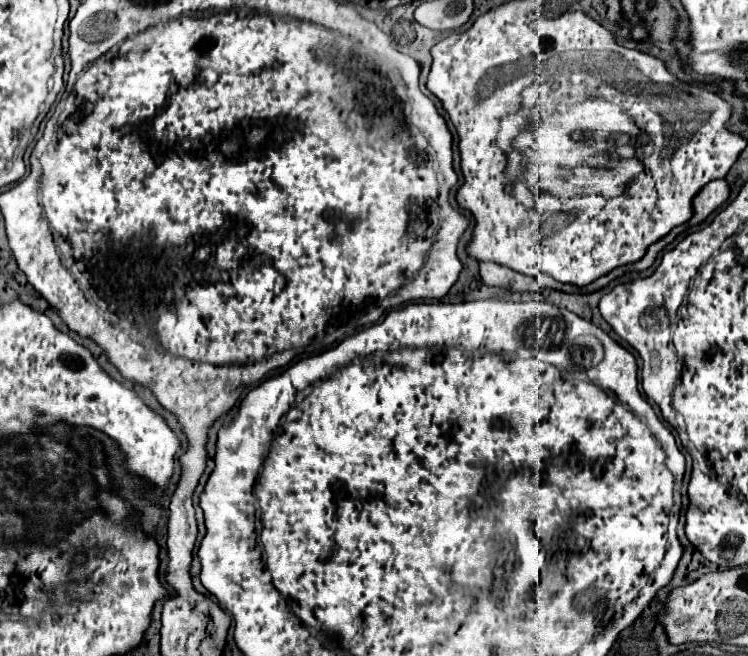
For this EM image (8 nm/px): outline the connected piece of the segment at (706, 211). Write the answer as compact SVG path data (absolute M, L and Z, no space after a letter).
M724 178L712 180L710 184L706 184L700 190L700 194L694 198L694 216L686 226L702 224L718 206L722 206L728 200L728 196L730 196L730 186Z

